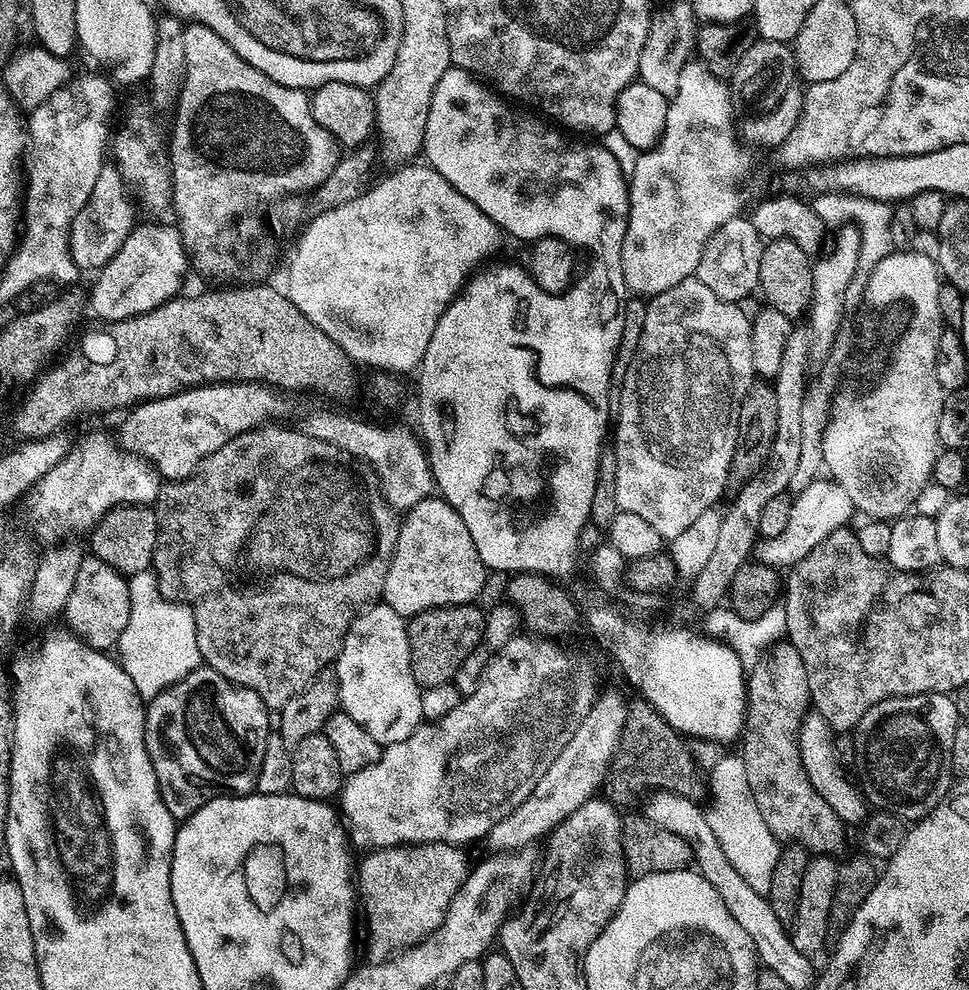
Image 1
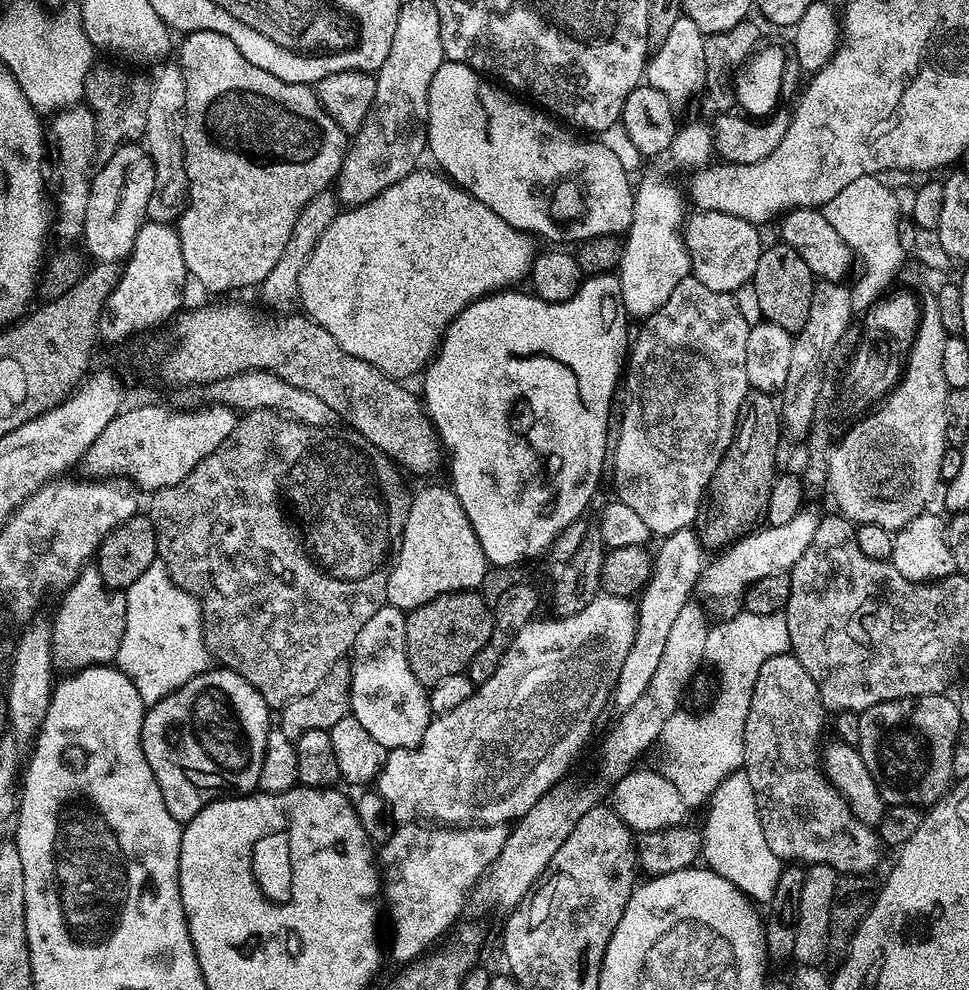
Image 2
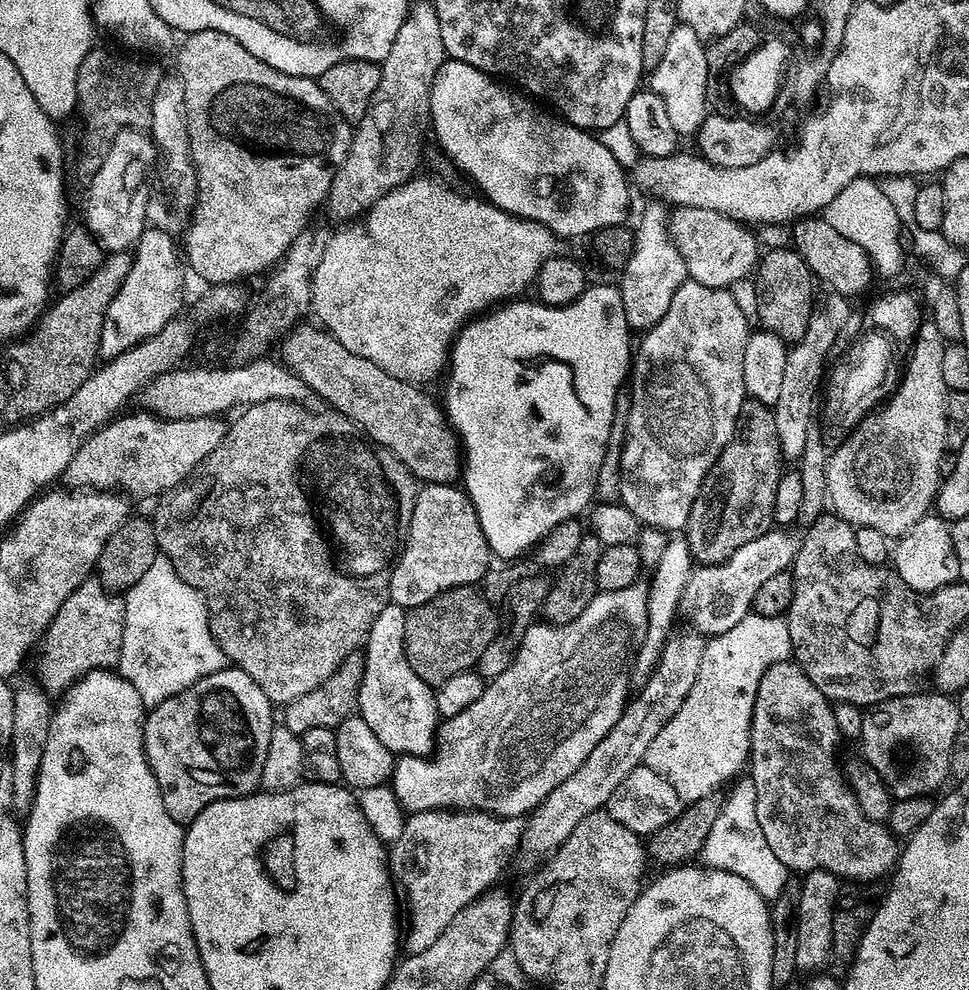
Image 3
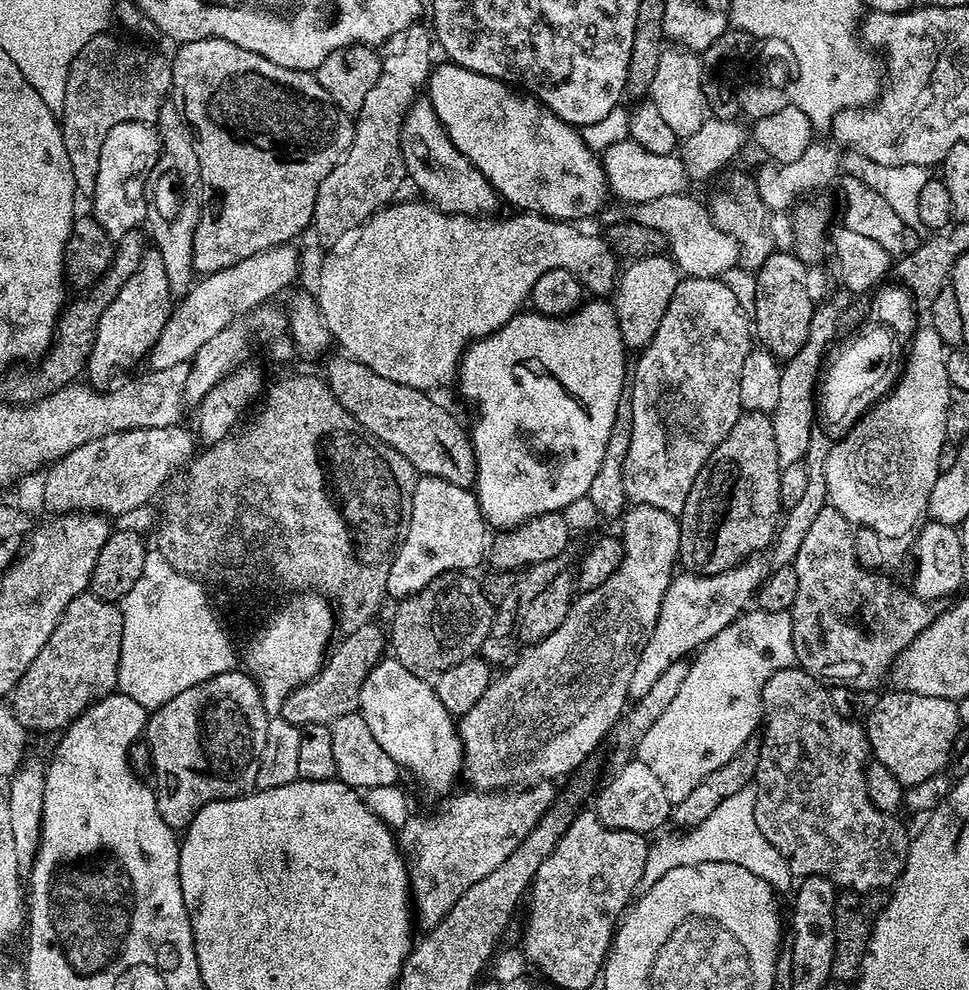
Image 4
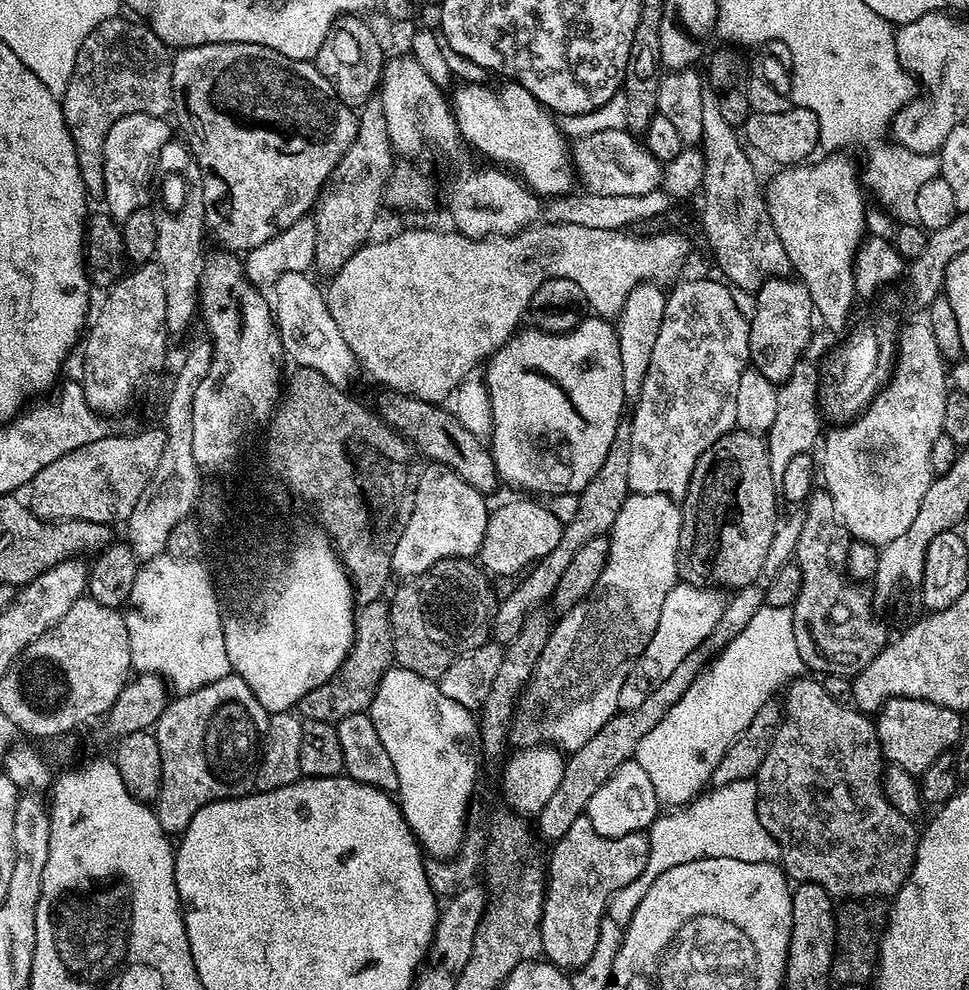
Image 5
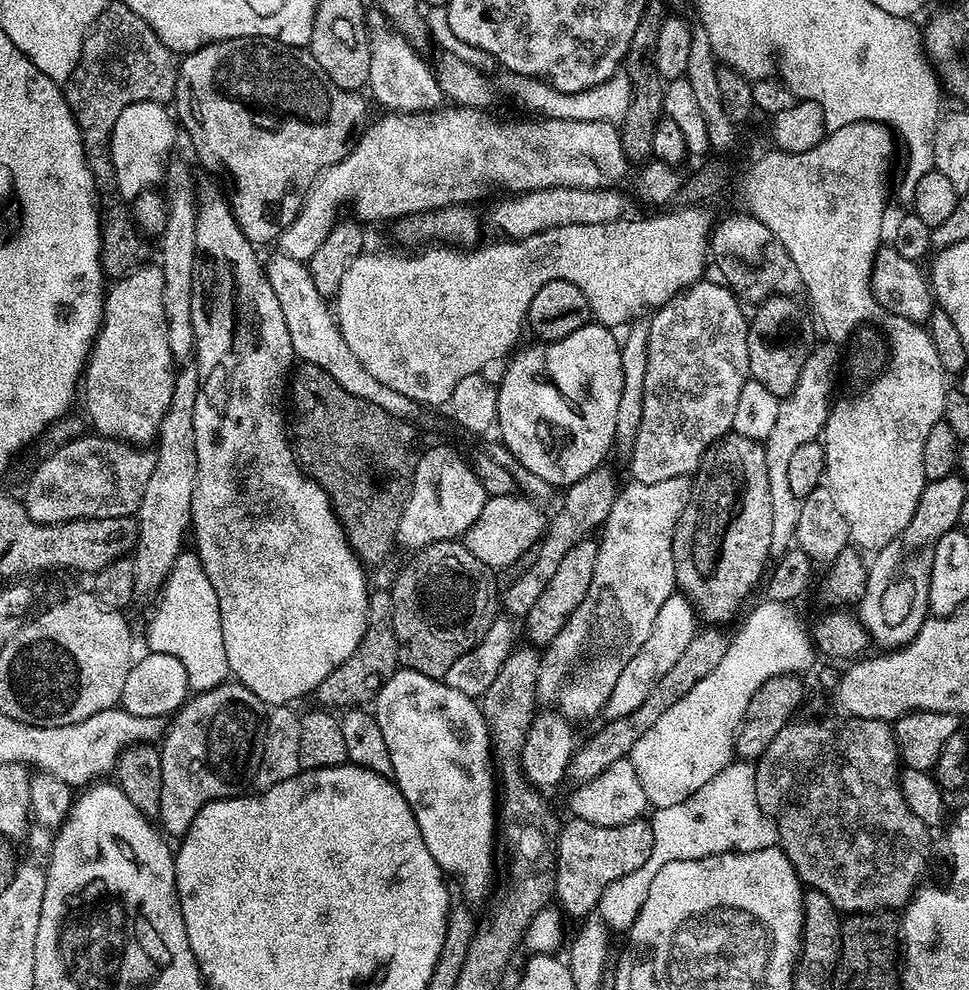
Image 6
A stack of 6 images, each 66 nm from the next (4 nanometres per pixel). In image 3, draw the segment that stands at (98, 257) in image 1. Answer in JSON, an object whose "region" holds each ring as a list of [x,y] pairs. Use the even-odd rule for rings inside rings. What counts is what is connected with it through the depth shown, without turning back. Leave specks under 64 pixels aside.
{"region":[[[129,130],[113,138],[103,158],[102,166],[87,181],[88,201],[84,204],[83,223],[105,253],[126,252],[135,249],[148,224],[148,179],[152,167],[157,167],[158,153],[147,131]]]}

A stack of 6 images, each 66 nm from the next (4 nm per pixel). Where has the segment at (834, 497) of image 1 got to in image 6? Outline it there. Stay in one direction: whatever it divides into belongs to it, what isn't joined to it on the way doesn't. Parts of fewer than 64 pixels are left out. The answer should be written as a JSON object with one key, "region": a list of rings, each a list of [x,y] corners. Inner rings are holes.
{"region":[[[673,593],[662,604],[662,609],[658,610],[649,637],[646,638],[641,649],[631,656],[625,669],[619,674],[617,685],[605,704],[605,715],[609,719],[622,717],[642,706],[643,699],[662,680],[663,675],[668,674],[674,668],[674,663],[678,662],[679,656],[689,646],[697,631],[698,617],[692,604],[680,593]]]}

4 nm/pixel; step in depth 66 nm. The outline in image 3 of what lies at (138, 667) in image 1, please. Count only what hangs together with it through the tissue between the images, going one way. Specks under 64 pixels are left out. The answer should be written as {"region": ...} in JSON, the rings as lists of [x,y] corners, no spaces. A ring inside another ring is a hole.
{"region":[[[157,554],[150,562],[150,570],[123,593],[122,599],[124,629],[118,672],[138,690],[145,709],[158,707],[166,698],[174,698],[174,694],[226,666],[222,650],[210,634],[204,600],[178,578],[164,556]]]}

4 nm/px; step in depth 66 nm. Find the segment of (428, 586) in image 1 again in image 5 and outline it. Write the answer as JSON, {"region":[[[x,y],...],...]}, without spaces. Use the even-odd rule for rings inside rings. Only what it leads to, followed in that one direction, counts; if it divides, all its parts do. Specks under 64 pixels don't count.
{"region":[[[425,463],[420,469],[410,522],[406,522],[406,530],[402,530],[398,546],[394,546],[393,573],[400,578],[411,578],[443,560],[475,557],[486,534],[490,511],[490,504],[484,500],[487,500],[485,493],[474,490],[474,486],[470,486],[466,478],[458,478],[454,470]]]}

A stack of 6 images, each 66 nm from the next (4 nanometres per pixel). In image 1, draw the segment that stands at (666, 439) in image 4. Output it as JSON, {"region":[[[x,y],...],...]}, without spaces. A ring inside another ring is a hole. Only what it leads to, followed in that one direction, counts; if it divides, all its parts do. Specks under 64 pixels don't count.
{"region":[[[687,276],[682,282],[678,282],[678,286],[670,286],[670,290],[666,290],[662,294],[651,297],[646,304],[646,318],[645,325],[642,326],[642,334],[640,341],[637,344],[637,350],[634,354],[632,361],[630,362],[628,369],[626,370],[625,382],[622,386],[622,400],[621,400],[621,410],[619,419],[615,421],[614,424],[614,436],[616,432],[616,441],[614,441],[614,447],[616,449],[616,473],[614,474],[614,494],[618,498],[618,506],[620,511],[629,511],[631,514],[638,514],[643,521],[650,522],[651,526],[654,526],[658,530],[665,541],[671,542],[674,538],[678,538],[678,534],[682,534],[682,530],[686,530],[686,526],[690,526],[695,520],[701,516],[707,508],[713,507],[717,502],[716,499],[719,498],[720,494],[723,492],[724,487],[728,484],[728,474],[730,478],[730,473],[733,471],[732,460],[735,458],[735,452],[737,450],[737,445],[741,442],[741,429],[738,425],[741,423],[740,418],[740,403],[743,401],[743,396],[747,394],[747,390],[754,383],[754,373],[751,366],[751,354],[750,354],[750,338],[751,338],[751,326],[752,320],[750,319],[749,313],[743,312],[741,305],[739,303],[733,302],[731,300],[723,300],[718,298],[718,294],[714,294],[714,290],[710,290],[710,286],[706,286],[701,282],[698,277]]]}

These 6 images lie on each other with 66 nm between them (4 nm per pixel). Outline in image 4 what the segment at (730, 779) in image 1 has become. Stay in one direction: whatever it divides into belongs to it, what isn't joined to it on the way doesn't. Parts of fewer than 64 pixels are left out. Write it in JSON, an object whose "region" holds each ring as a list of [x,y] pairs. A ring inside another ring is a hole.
{"region":[[[749,786],[731,794],[701,824],[681,831],[680,836],[664,836],[661,840],[652,840],[646,854],[646,870],[642,870],[642,878],[636,887],[637,893],[644,893],[658,882],[670,870],[678,866],[694,866],[702,862],[734,862],[734,866],[742,866],[750,870],[750,874],[758,874],[777,893],[791,889],[794,877],[790,866],[786,866],[786,858],[766,842],[762,830],[758,830],[758,822],[754,822],[754,802],[756,789]]]}

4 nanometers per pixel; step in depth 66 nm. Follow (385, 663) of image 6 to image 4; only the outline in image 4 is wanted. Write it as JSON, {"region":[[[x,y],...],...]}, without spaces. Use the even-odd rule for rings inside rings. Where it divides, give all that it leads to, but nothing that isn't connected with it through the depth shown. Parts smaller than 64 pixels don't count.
{"region":[[[379,623],[363,624],[358,630],[347,633],[340,645],[337,643],[325,659],[324,667],[316,673],[313,680],[299,684],[282,702],[279,715],[286,722],[303,726],[305,724],[327,724],[331,726],[342,714],[357,711],[360,706],[362,686],[374,670],[374,666],[386,652],[386,632],[379,628]]]}

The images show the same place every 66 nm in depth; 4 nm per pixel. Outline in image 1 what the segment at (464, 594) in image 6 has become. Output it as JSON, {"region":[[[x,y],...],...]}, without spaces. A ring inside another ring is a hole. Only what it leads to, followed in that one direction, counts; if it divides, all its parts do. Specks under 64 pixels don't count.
{"region":[[[451,604],[420,612],[407,621],[410,642],[410,670],[421,689],[455,681],[456,672],[466,662],[466,654],[480,645],[484,636],[485,609],[471,604]]]}

